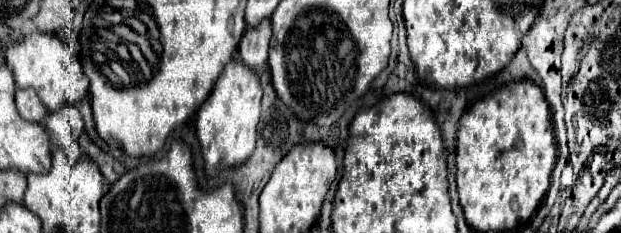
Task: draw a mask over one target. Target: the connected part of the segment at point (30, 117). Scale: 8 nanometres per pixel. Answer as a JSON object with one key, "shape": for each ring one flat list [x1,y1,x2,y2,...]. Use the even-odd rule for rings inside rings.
{"shape":[[16,89,16,107,20,117,28,123,42,123,48,113,38,95,30,89]]}

